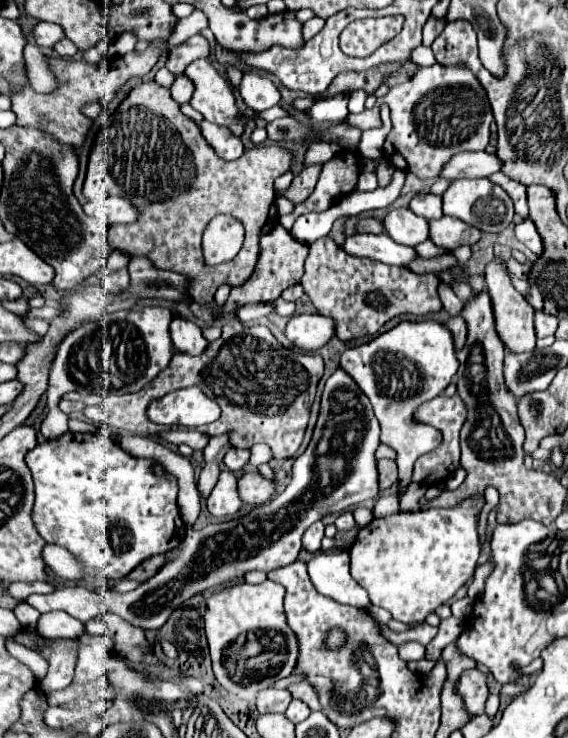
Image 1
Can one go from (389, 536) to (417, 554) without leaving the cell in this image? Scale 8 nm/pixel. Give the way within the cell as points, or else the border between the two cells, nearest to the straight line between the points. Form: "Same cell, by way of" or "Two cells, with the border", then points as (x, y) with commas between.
Same cell, by way of (396, 555)

